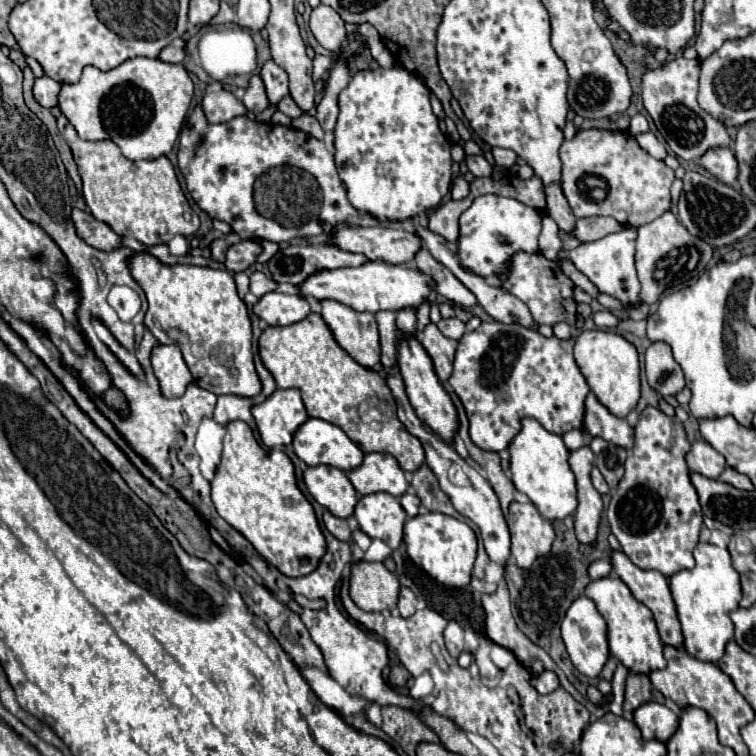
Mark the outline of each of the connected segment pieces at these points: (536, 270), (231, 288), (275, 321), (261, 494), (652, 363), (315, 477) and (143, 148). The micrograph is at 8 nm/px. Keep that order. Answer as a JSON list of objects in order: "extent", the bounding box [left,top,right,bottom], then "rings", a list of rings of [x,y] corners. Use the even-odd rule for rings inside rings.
[{"extent":[499,252,577,326],"rings":[[[519,252],[511,260],[509,276],[501,276],[499,282],[507,292],[511,292],[513,296],[517,296],[519,300],[523,300],[529,306],[531,316],[537,324],[553,326],[559,320],[563,320],[571,326],[575,324],[575,306],[577,304],[573,300],[573,282],[563,274],[559,262],[551,262],[539,252],[537,254]]]},{"extent":[131,254,263,398],"rings":[[[137,254],[131,264],[131,276],[135,282],[143,288],[147,296],[147,314],[145,314],[145,326],[151,330],[151,334],[161,344],[177,344],[183,352],[183,358],[193,374],[193,380],[221,396],[221,394],[233,394],[239,398],[251,398],[257,396],[263,390],[263,384],[255,372],[253,364],[253,352],[251,352],[251,320],[249,310],[245,302],[237,294],[235,278],[227,270],[213,270],[213,268],[201,268],[201,266],[187,266],[187,264],[175,264],[165,266],[151,254]]]},{"extent":[255,292,311,326],"rings":[[[269,292],[255,304],[255,314],[269,326],[289,326],[305,320],[311,314],[311,306],[301,296],[289,296],[281,292]]]},{"extent":[211,420,325,578],"rings":[[[243,420],[227,424],[221,462],[211,480],[211,498],[219,516],[239,530],[285,576],[297,578],[317,568],[325,552],[325,538],[313,506],[297,486],[293,462],[281,450],[263,448]]]},{"extent":[645,342,685,396],"rings":[[[653,342],[645,354],[645,370],[647,382],[651,390],[661,396],[675,396],[685,388],[685,376],[681,366],[673,360],[671,346],[665,342]]]},{"extent":[303,466,359,518],"rings":[[[309,466],[303,474],[309,494],[337,518],[353,516],[359,494],[347,474],[333,466]]]},{"extent":[57,58,193,160],"rings":[[[133,58],[111,72],[85,66],[79,82],[61,84],[57,106],[83,140],[111,140],[129,160],[155,160],[173,150],[191,96],[193,82],[183,64]]]}]

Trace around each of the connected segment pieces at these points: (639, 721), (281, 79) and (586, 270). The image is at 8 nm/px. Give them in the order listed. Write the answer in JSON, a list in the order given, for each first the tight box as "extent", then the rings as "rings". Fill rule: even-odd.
[{"extent":[633,702,679,742],"rings":[[[647,702],[639,706],[633,714],[633,720],[639,726],[645,740],[659,742],[667,742],[679,726],[679,714],[671,706],[657,702]]]},{"extent":[261,60,289,102],"rings":[[[273,60],[265,62],[265,66],[261,68],[261,78],[265,82],[265,88],[267,88],[267,98],[269,102],[279,102],[281,98],[289,96],[289,76],[287,72],[277,66]]]},{"extent":[559,226,641,306],"rings":[[[625,226],[621,232],[609,234],[601,240],[579,244],[571,252],[561,250],[559,258],[567,256],[577,266],[577,270],[581,270],[599,288],[599,292],[617,298],[623,306],[635,306],[639,304],[639,292],[641,292],[641,284],[637,280],[637,270],[635,270],[635,240],[637,232]]]}]

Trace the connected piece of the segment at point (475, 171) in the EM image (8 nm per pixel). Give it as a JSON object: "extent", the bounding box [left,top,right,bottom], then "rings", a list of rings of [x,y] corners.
{"extent":[467,156,493,176],"rings":[[[467,156],[467,168],[473,176],[491,176],[493,166],[483,156]]]}

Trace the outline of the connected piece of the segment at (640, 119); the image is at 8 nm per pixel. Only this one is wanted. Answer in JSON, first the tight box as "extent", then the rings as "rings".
{"extent":[629,114,647,134],"rings":[[[635,114],[631,118],[631,126],[629,126],[629,132],[631,134],[641,134],[641,132],[647,132],[647,118],[643,114]]]}

